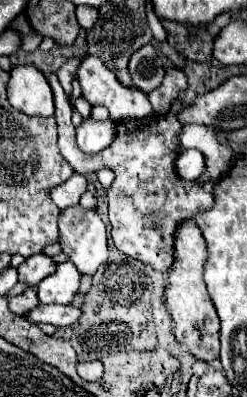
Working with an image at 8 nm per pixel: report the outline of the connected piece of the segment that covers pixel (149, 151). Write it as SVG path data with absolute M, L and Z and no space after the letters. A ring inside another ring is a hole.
M48 75L48 83L54 91L56 103L56 123L58 123L58 147L64 159L76 173L88 175L110 167L116 173L112 187L108 189L108 217L110 217L110 235L114 245L128 257L140 259L154 269L166 273L174 263L174 231L180 221L192 219L198 211L212 207L212 187L214 183L198 185L194 181L184 181L176 175L174 161L180 153L178 133L182 125L176 119L176 113L184 107L178 101L172 103L168 115L156 115L152 119L140 121L122 121L116 125L118 135L110 147L98 155L84 155L76 147L74 129L64 127L64 113L70 113L70 101L64 93L58 77Z

